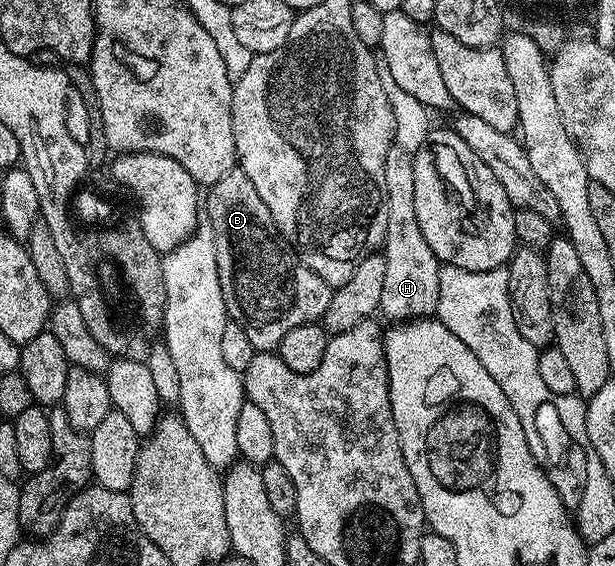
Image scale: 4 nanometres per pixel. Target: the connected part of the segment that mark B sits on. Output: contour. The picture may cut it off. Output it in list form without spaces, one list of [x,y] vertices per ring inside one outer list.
[[[239,167],[230,170],[226,175],[222,175],[222,179],[218,179],[218,183],[214,183],[206,193],[206,213],[208,209],[208,221],[212,236],[216,239],[216,262],[218,263],[218,279],[222,283],[222,299],[228,308],[228,316],[233,321],[237,321],[242,327],[242,331],[246,331],[250,343],[258,351],[276,351],[279,350],[282,343],[282,335],[286,335],[286,331],[291,331],[294,327],[302,327],[311,321],[319,322],[323,318],[326,307],[332,298],[333,286],[327,285],[321,277],[313,271],[309,265],[305,265],[300,259],[300,254],[293,251],[276,232],[276,224],[274,223],[274,215],[270,215],[270,207],[266,207],[266,203],[262,203],[262,195],[258,195],[258,190],[254,188],[254,183],[250,183],[250,179],[243,173]]]

